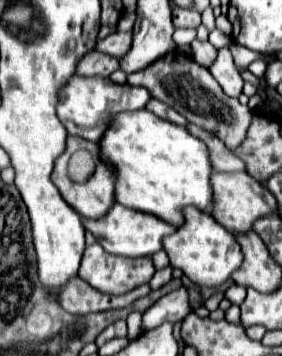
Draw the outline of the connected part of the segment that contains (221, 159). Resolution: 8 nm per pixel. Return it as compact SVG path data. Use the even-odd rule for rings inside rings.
M189 125L187 129L189 129L189 133L193 133L197 139L201 139L211 149L211 165L215 165L215 171L227 171L227 173L247 171L245 161L241 157L237 157L231 149L227 149L227 145L223 145L223 141L219 141L219 137L215 137L213 133L209 133L197 125Z

